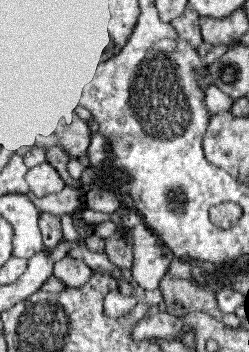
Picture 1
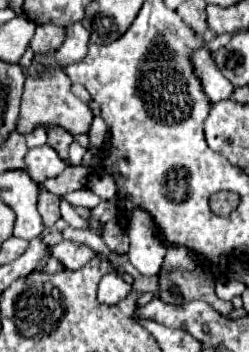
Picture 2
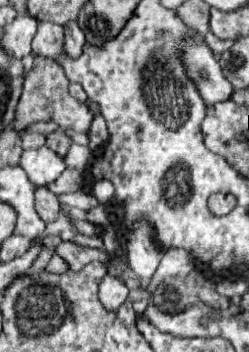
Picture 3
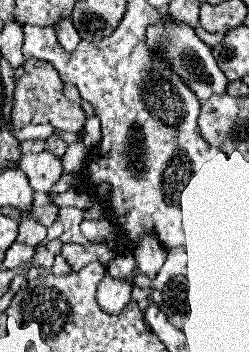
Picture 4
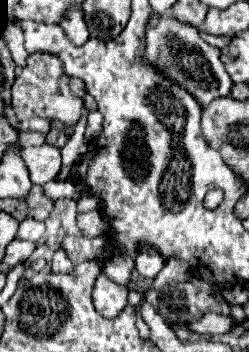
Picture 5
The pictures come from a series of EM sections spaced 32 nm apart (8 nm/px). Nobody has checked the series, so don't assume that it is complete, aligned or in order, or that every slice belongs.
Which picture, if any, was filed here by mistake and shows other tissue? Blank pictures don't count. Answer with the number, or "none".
none

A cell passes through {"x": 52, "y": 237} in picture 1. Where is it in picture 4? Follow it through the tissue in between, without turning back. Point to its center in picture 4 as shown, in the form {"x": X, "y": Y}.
{"x": 46, "y": 212}

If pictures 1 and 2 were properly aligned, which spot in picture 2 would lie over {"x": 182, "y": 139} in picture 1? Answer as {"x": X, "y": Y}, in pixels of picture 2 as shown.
{"x": 184, "y": 125}

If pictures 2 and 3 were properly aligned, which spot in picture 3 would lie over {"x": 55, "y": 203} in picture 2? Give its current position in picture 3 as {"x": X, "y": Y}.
{"x": 55, "y": 204}

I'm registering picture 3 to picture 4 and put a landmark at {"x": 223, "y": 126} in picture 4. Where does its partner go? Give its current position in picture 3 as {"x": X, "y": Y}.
{"x": 224, "y": 132}

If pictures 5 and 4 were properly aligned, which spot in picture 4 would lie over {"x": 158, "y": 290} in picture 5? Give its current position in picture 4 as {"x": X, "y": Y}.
{"x": 162, "y": 286}

